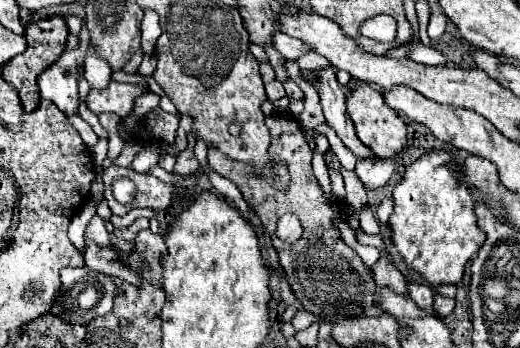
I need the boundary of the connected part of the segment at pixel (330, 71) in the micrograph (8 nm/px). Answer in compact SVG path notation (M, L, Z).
M326 66L326 68L318 68L316 70L316 82L314 88L320 94L320 104L324 110L324 118L326 122L336 130L336 134L340 136L340 140L346 144L346 148L350 152L354 152L358 158L370 158L374 156L370 152L370 148L366 148L356 132L354 132L354 124L346 114L346 92L344 88L338 84L336 80L336 68L334 66Z

